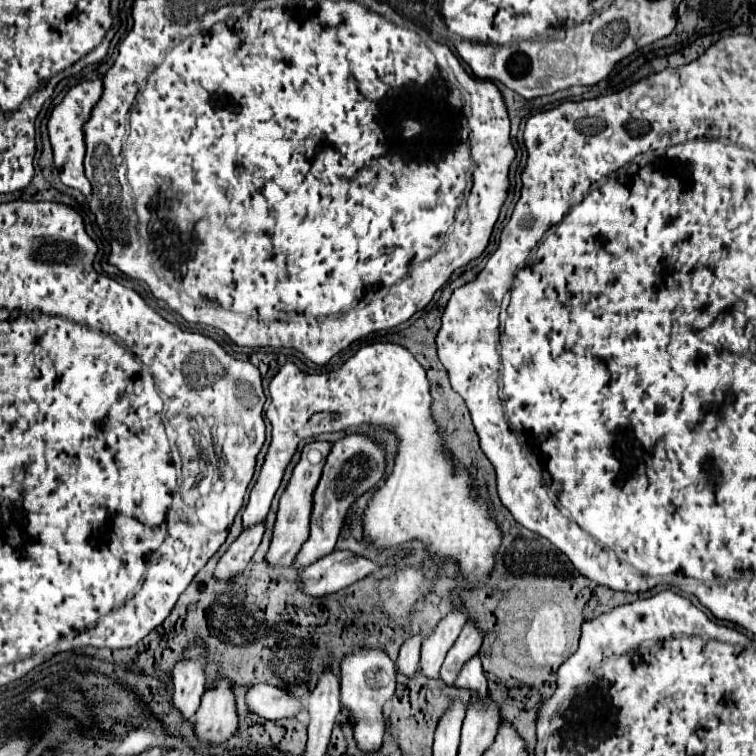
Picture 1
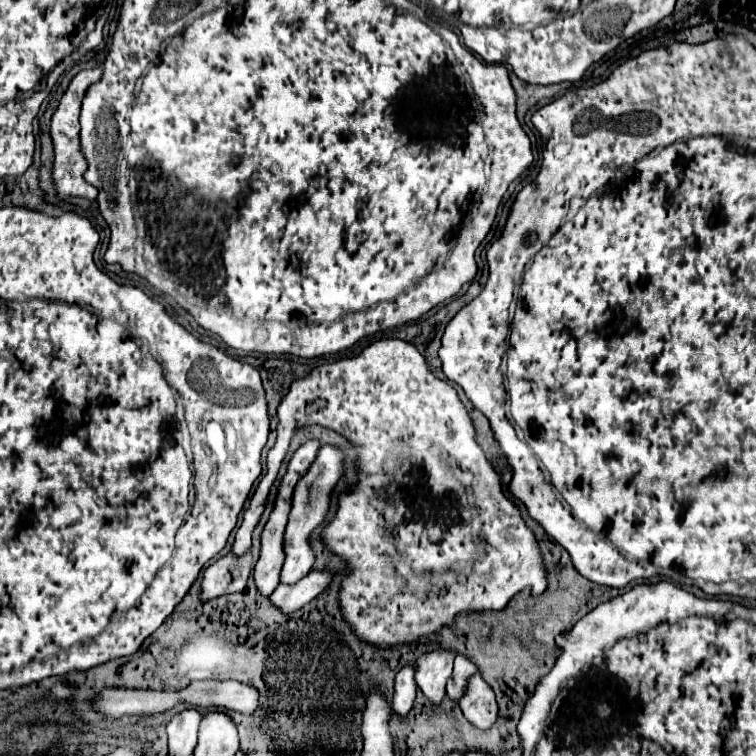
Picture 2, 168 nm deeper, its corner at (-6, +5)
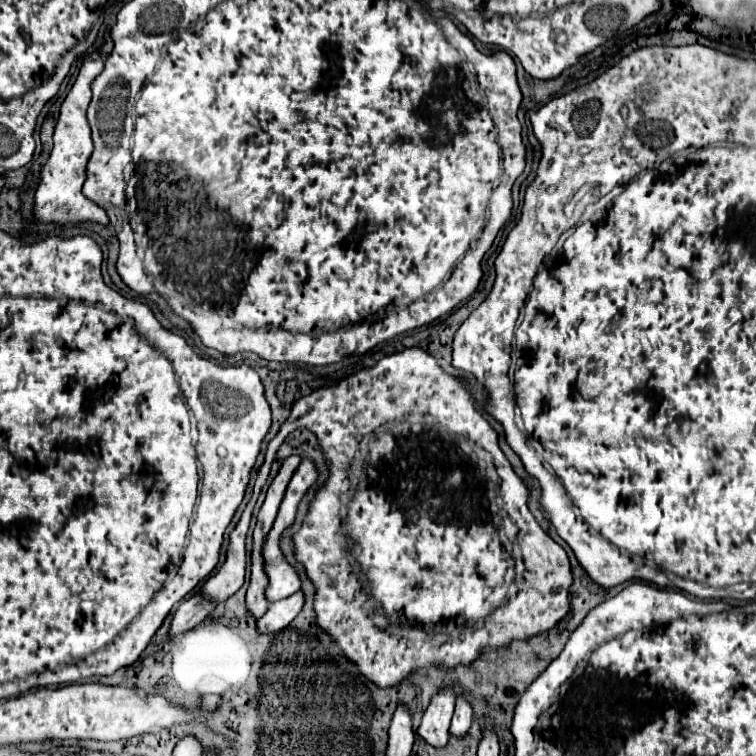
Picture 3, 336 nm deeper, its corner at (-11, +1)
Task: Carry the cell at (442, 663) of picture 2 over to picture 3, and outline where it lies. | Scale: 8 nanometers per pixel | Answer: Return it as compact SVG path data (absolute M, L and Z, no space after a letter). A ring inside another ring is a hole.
M442 688L438 690L422 718L422 724L418 728L418 734L430 744L430 746L444 746L448 742L448 728L454 712L454 698L456 692L452 688Z

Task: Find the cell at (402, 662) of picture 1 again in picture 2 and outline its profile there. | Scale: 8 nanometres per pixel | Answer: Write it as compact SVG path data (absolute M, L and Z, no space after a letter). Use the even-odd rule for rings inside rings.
M405 666L395 678L395 692L393 692L393 700L391 700L391 710L399 716L407 716L409 710L413 708L415 690L417 690L413 674L415 674L413 668Z

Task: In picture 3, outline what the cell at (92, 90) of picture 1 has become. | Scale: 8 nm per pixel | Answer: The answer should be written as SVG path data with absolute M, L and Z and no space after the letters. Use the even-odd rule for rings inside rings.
M84 60L74 86L60 108L60 118L54 130L54 148L48 162L42 168L42 180L36 190L34 216L40 222L58 222L61 226L74 226L76 222L82 220L94 220L104 226L108 224L106 210L82 194L82 184L86 180L86 162L92 154L92 138L90 138L86 108L90 104L90 84L102 70L104 70L103 60Z

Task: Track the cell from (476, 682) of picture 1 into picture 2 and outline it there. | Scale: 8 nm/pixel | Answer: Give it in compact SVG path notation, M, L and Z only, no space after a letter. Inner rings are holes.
M475 674L469 684L467 684L467 692L459 702L465 718L479 730L489 730L495 720L497 720L497 702L495 702L495 694L491 690L491 686L487 686L487 682Z

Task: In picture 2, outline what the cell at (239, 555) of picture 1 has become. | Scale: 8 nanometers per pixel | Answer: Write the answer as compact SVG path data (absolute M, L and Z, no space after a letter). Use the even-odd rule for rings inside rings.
M247 552L241 558L235 558L233 554L223 556L215 564L211 564L201 580L201 590L199 590L199 600L209 602L213 598L233 594L233 592L243 592L247 578L253 570L253 556Z

